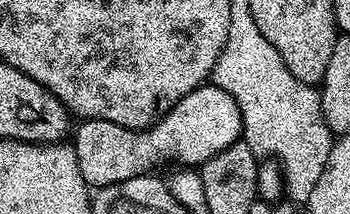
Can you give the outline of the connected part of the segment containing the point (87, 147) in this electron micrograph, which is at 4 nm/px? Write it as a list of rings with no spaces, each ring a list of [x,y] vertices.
[[[205,85],[186,93],[159,121],[142,131],[114,125],[114,121],[85,119],[76,131],[76,156],[89,188],[114,185],[153,170],[159,159],[173,159],[176,165],[199,168],[207,159],[241,138],[244,126],[238,105],[226,89]]]

